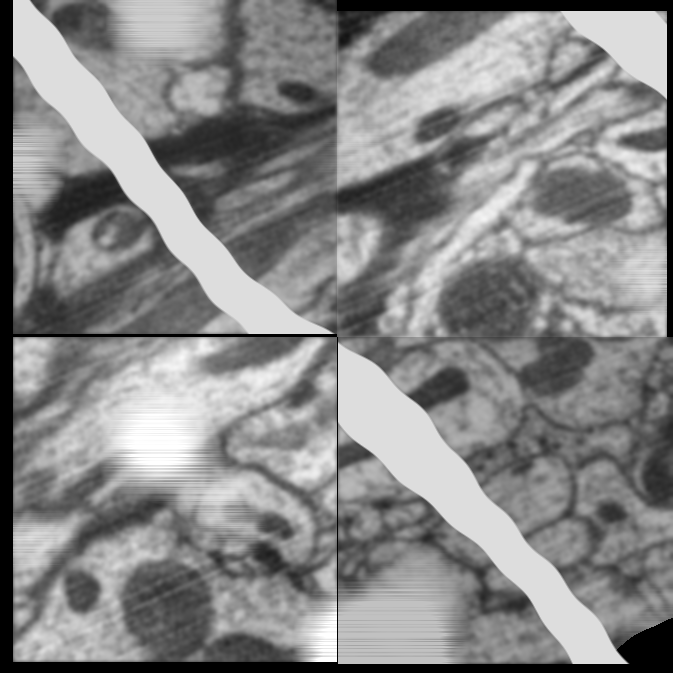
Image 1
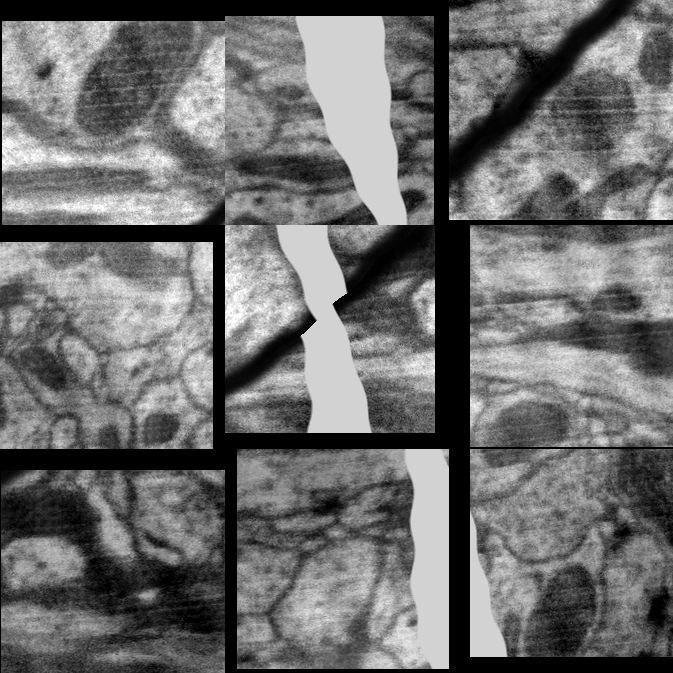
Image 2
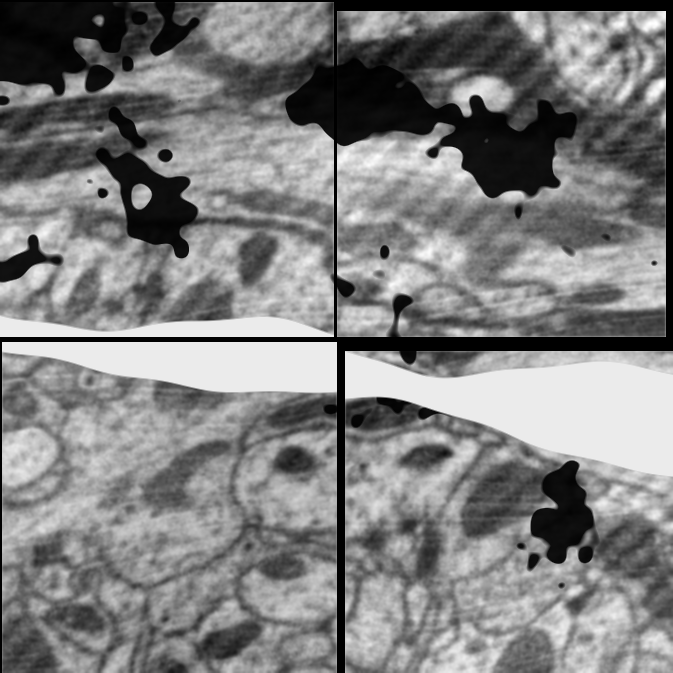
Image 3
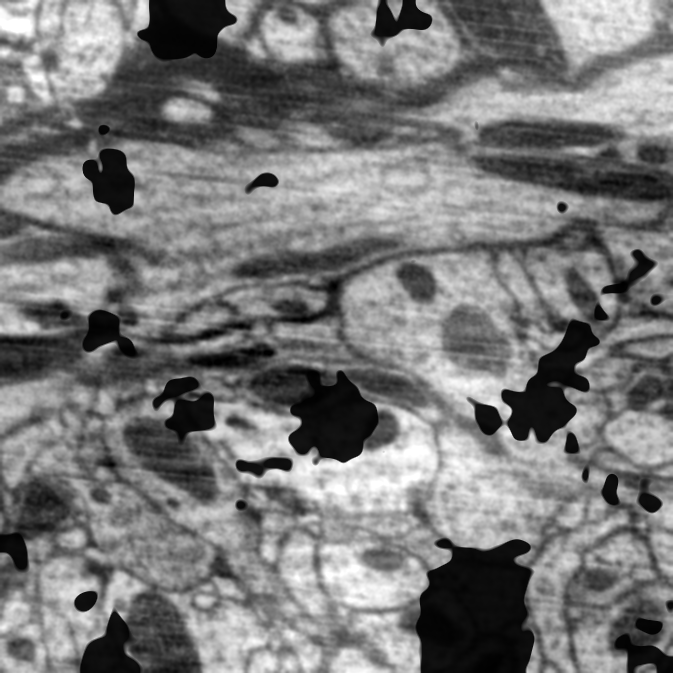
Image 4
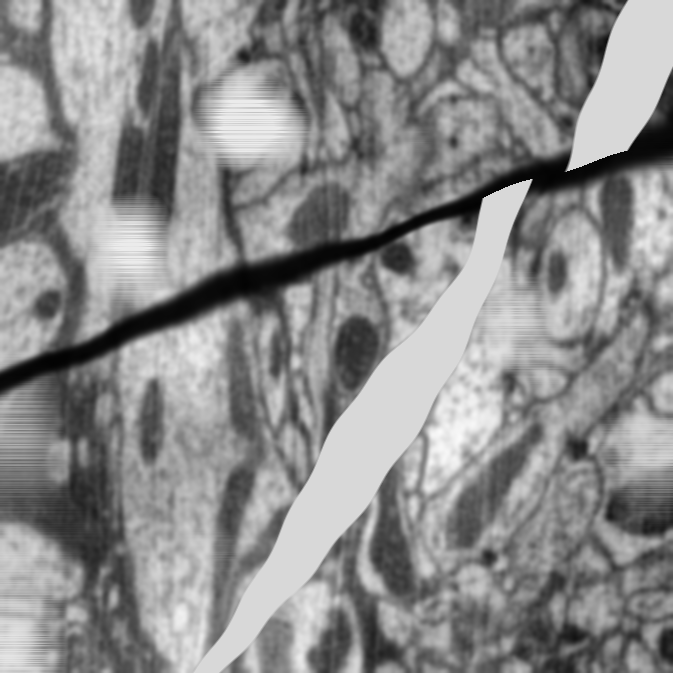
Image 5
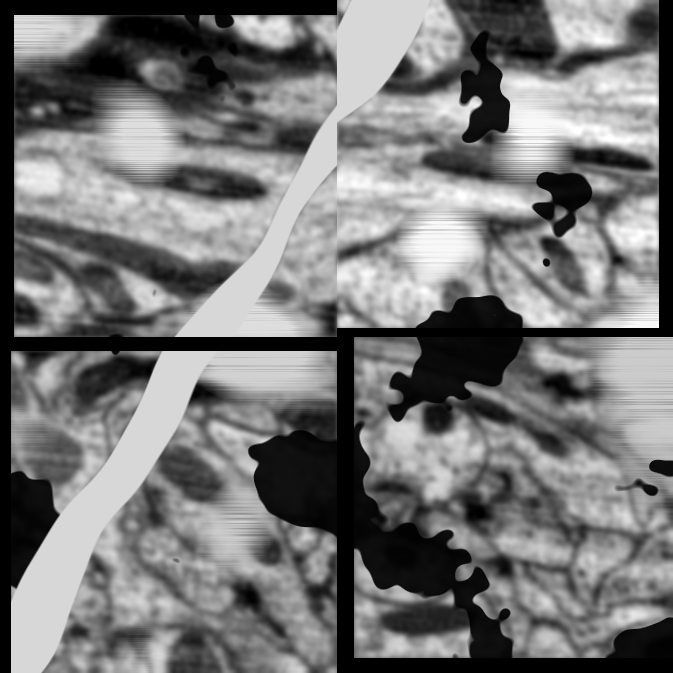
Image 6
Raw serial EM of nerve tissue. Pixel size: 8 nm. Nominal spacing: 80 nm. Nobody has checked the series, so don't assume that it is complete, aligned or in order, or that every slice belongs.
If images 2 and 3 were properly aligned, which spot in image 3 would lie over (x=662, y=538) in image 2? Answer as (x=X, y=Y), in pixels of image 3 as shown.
(x=626, y=598)

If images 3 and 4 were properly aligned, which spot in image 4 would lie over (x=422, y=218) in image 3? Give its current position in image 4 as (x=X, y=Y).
(x=247, y=244)

